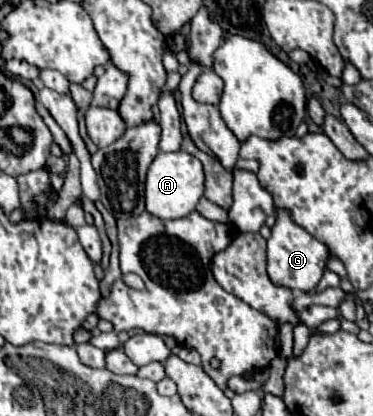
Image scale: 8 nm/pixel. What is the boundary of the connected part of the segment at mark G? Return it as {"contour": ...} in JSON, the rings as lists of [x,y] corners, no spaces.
{"contour":[[[277,208],[275,212],[275,226],[271,228],[271,238],[267,240],[267,272],[269,278],[279,284],[287,286],[291,290],[303,290],[309,292],[317,286],[321,280],[327,262],[333,258],[329,254],[327,244],[319,242],[315,236],[311,236],[307,230],[303,230],[291,216],[287,208]]]}

